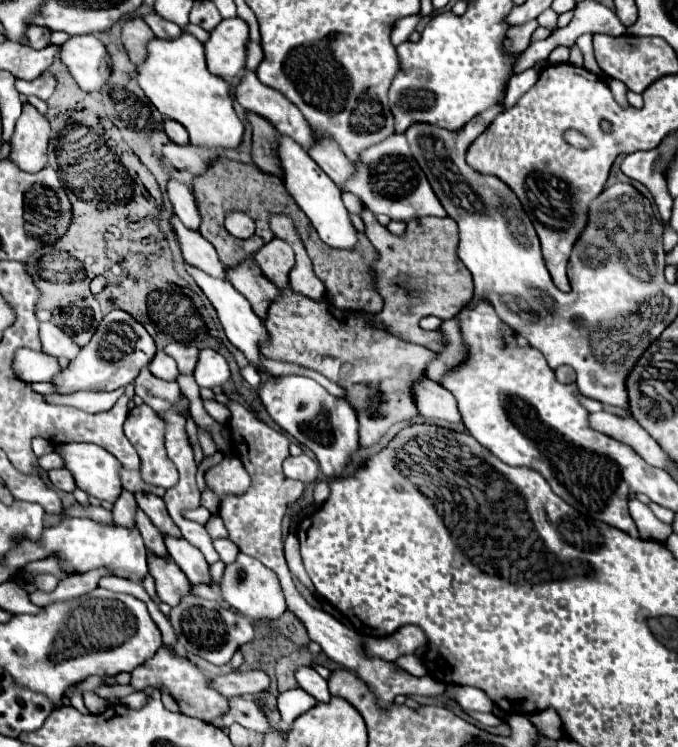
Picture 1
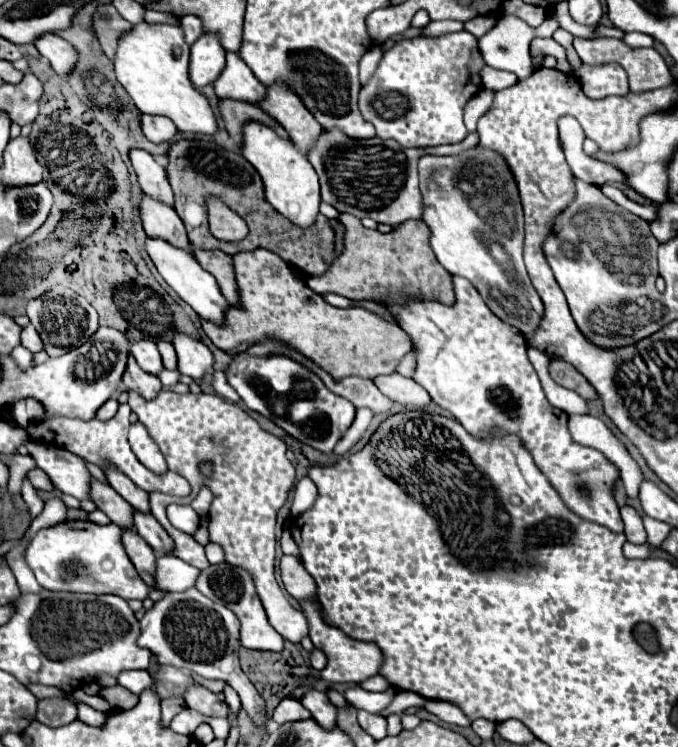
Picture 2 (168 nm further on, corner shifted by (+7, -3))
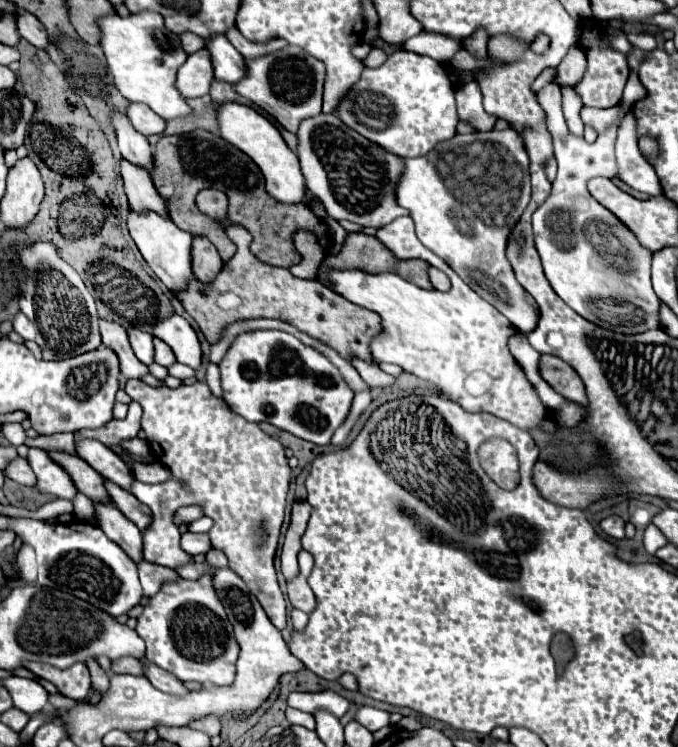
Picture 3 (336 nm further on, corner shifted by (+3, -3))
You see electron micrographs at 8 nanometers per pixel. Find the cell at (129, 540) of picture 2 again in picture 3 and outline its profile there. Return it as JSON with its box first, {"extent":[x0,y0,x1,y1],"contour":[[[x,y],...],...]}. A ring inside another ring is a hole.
{"extent":[93,503,143,563],"contour":[[[93,503],[99,529],[115,541],[135,563],[143,559],[143,535],[113,503]]]}

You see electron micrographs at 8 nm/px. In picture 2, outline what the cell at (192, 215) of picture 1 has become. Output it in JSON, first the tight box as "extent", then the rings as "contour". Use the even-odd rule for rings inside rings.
{"extent":[129,149,173,207],"contour":[[[133,149],[129,157],[143,193],[147,193],[149,197],[159,197],[159,201],[167,201],[167,205],[173,207],[173,189],[167,181],[167,169],[141,149]]]}

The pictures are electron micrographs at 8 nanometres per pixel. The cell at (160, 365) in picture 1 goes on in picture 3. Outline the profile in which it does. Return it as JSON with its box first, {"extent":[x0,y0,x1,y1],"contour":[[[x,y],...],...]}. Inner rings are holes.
{"extent":[127,329,153,365],"contour":[[[127,329],[127,335],[129,335],[135,357],[141,363],[151,365],[153,363],[153,335],[139,331],[139,329]]]}

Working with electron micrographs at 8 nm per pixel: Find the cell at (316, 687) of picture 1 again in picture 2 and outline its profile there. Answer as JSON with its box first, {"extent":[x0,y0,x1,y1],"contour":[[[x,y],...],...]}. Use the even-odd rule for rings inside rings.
{"extent":[301,691,335,729],"contour":[[[307,691],[303,697],[301,697],[301,703],[305,709],[311,711],[313,719],[323,725],[325,729],[331,729],[335,727],[335,705],[329,701],[329,697],[323,693],[323,691]]]}

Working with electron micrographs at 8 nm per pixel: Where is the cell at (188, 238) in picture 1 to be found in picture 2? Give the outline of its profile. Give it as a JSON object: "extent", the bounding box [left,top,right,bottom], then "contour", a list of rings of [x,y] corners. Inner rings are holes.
{"extent":[141,195,193,255],"contour":[[[143,195],[141,221],[149,237],[163,237],[163,241],[175,245],[177,249],[191,249],[193,255],[193,247],[187,241],[187,231],[183,229],[183,221],[179,219],[173,207]]]}

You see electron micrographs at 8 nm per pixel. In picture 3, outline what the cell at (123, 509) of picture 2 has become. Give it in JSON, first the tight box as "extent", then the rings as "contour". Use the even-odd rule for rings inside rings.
{"extent":[47,451,109,501],"contour":[[[47,451],[47,453],[59,467],[63,467],[69,473],[77,491],[87,495],[91,501],[109,501],[109,495],[103,487],[103,477],[89,463],[65,451]]]}

